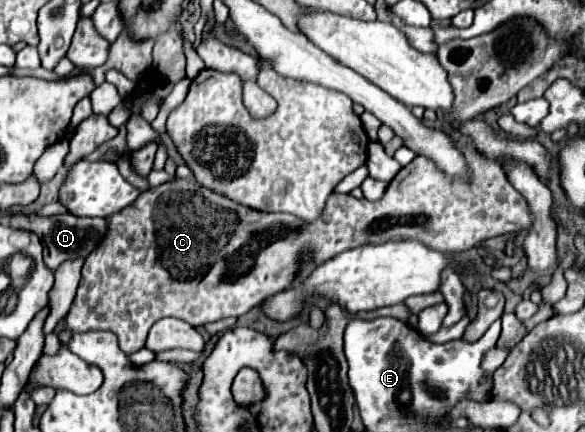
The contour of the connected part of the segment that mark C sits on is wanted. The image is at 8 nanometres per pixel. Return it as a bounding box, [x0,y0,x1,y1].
[64,140,534,354]

